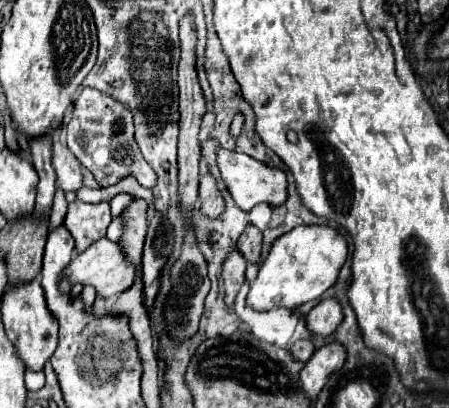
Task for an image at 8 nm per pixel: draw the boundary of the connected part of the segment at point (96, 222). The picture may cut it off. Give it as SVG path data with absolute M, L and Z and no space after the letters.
M71 202L67 216L65 216L65 226L75 238L75 250L83 252L89 248L93 242L105 236L107 226L111 224L111 210L109 202L99 202L99 204L85 204L85 202Z

